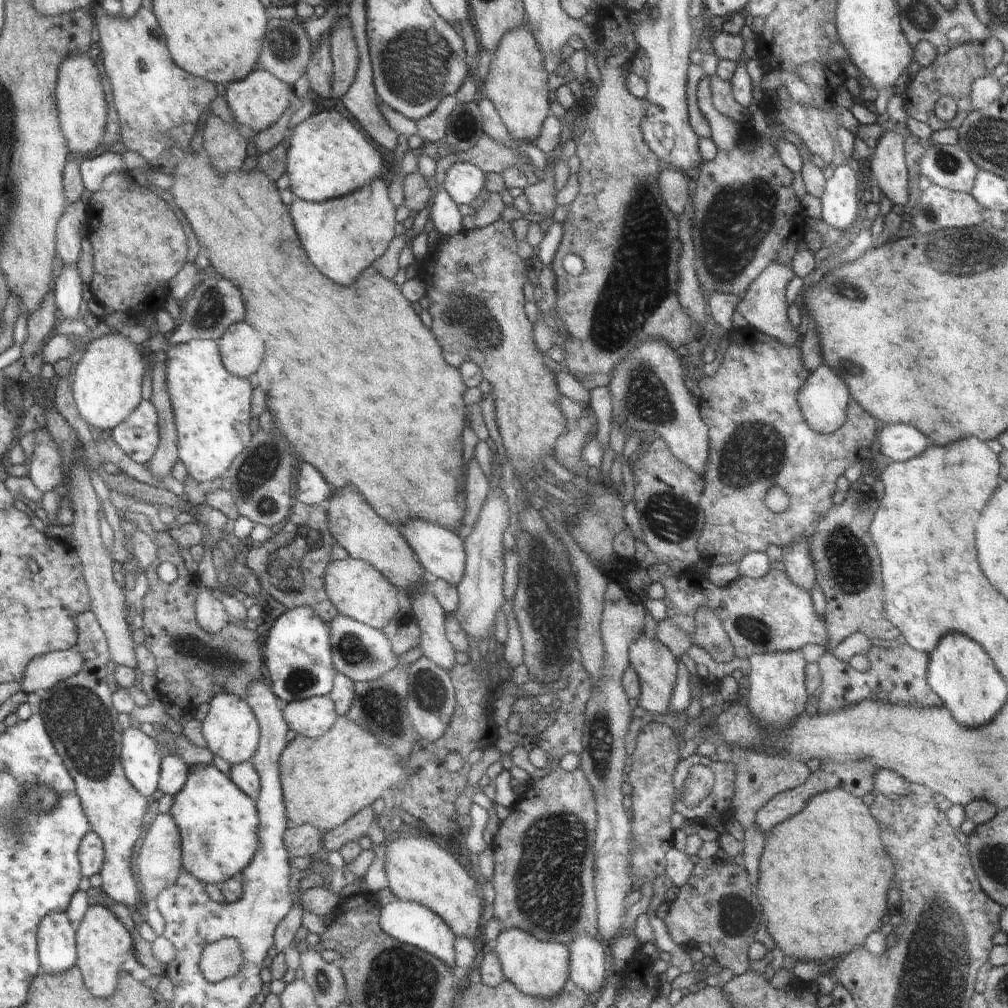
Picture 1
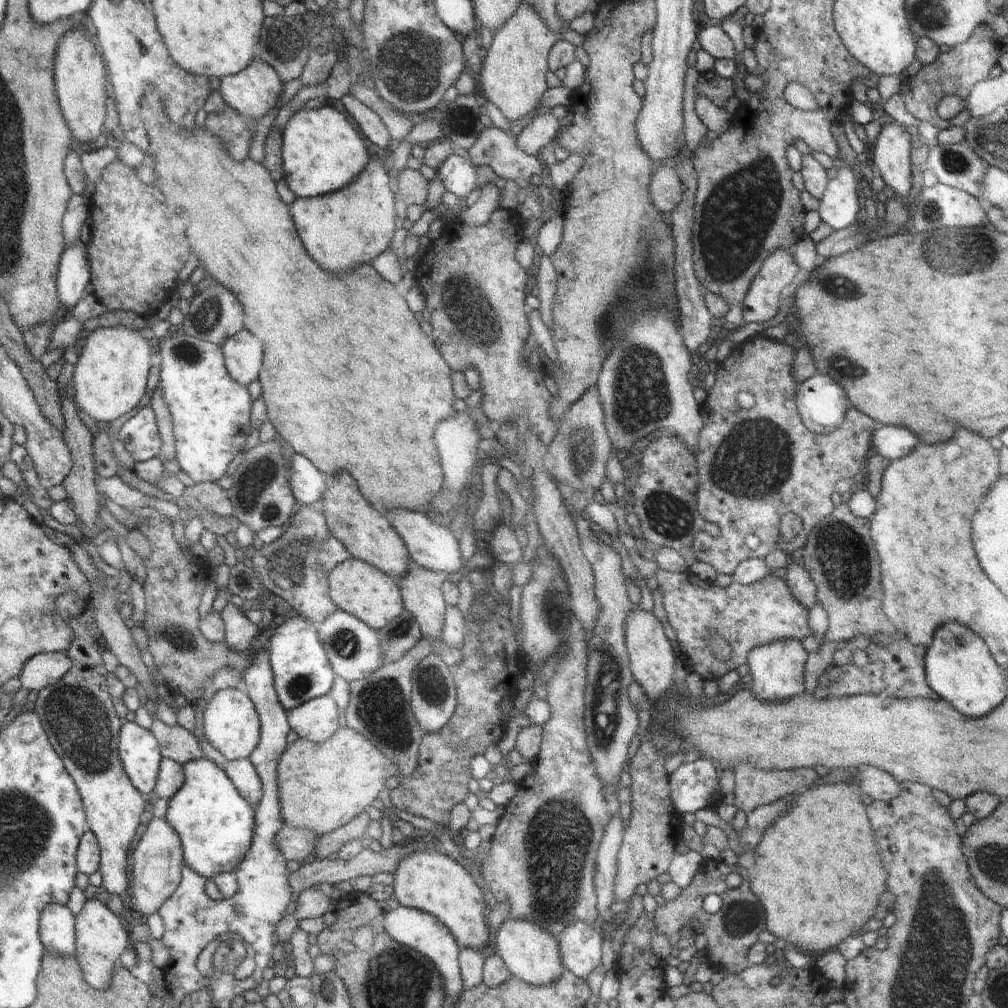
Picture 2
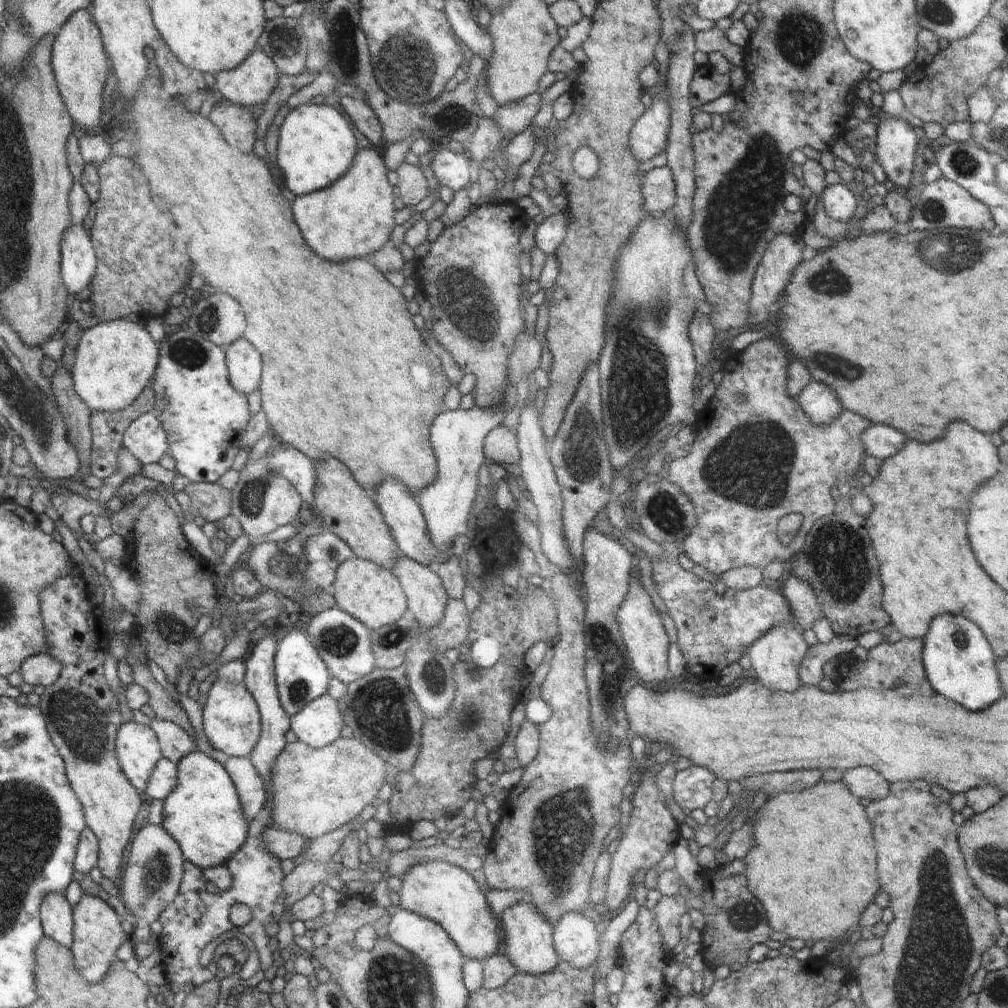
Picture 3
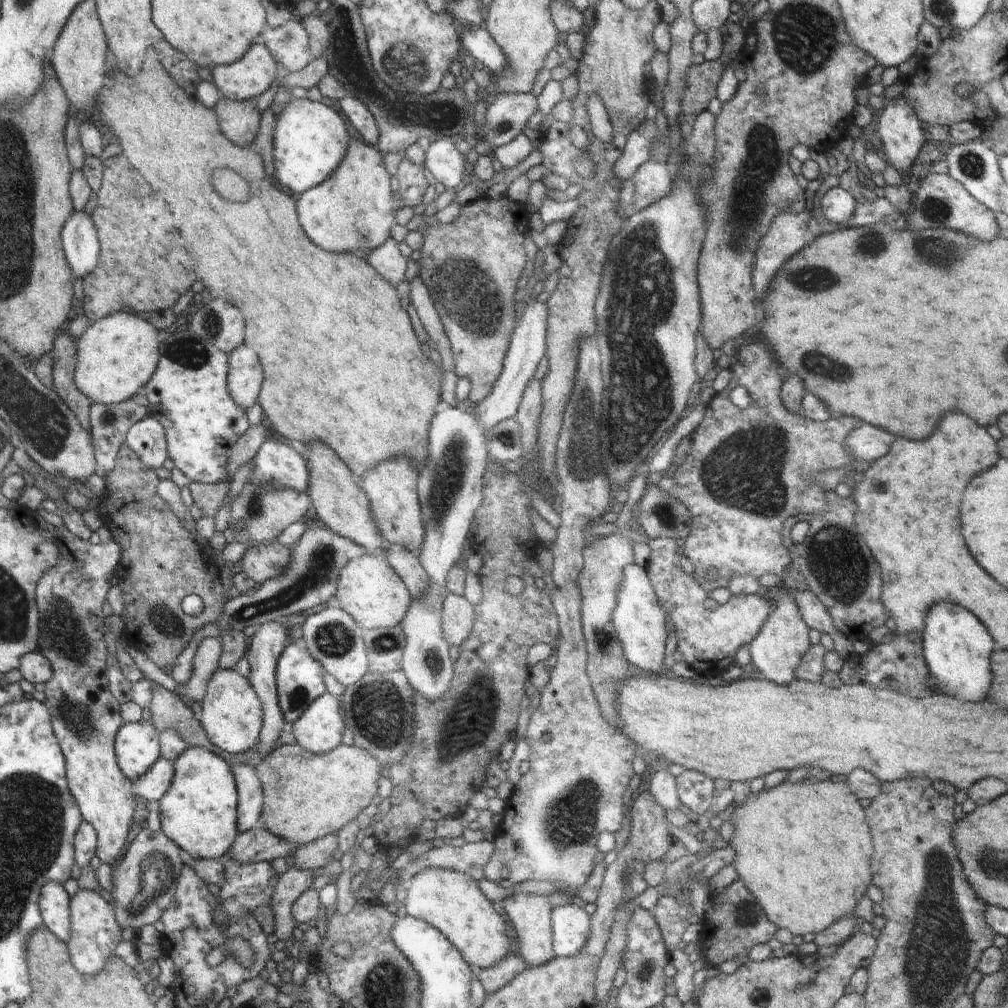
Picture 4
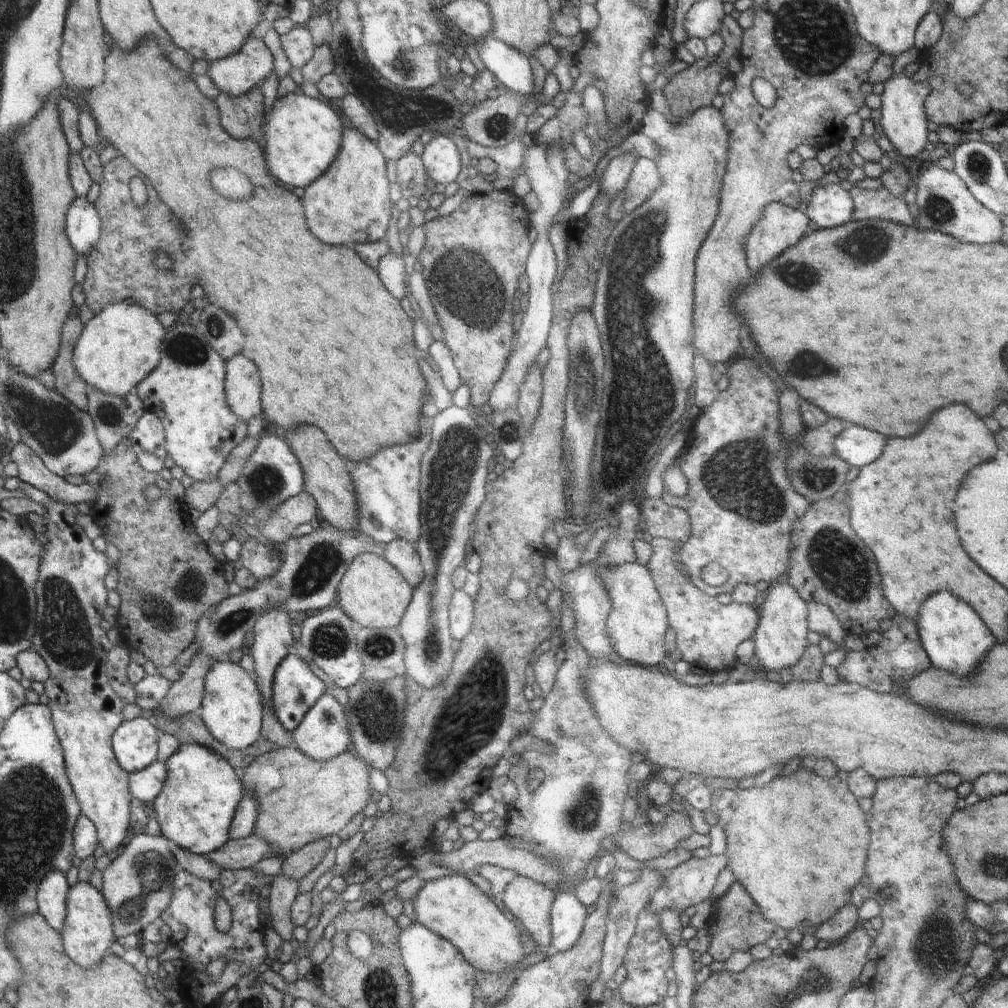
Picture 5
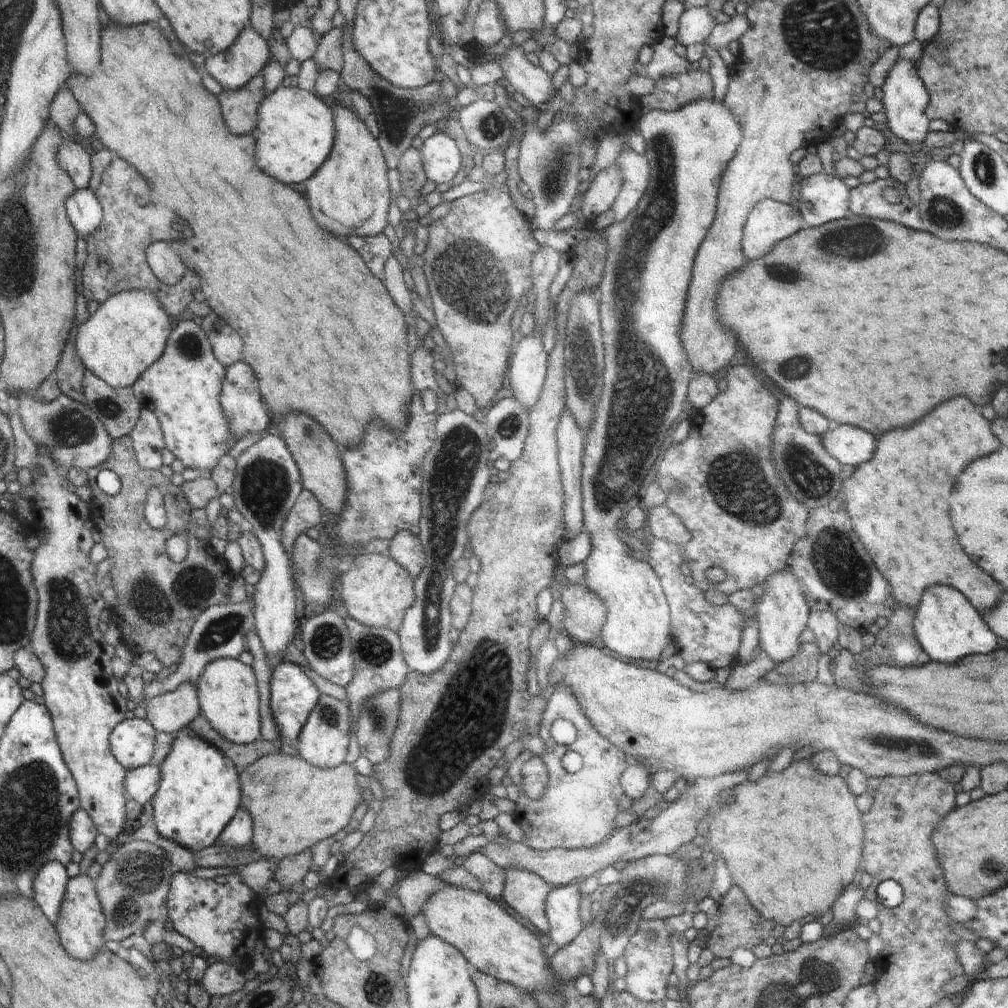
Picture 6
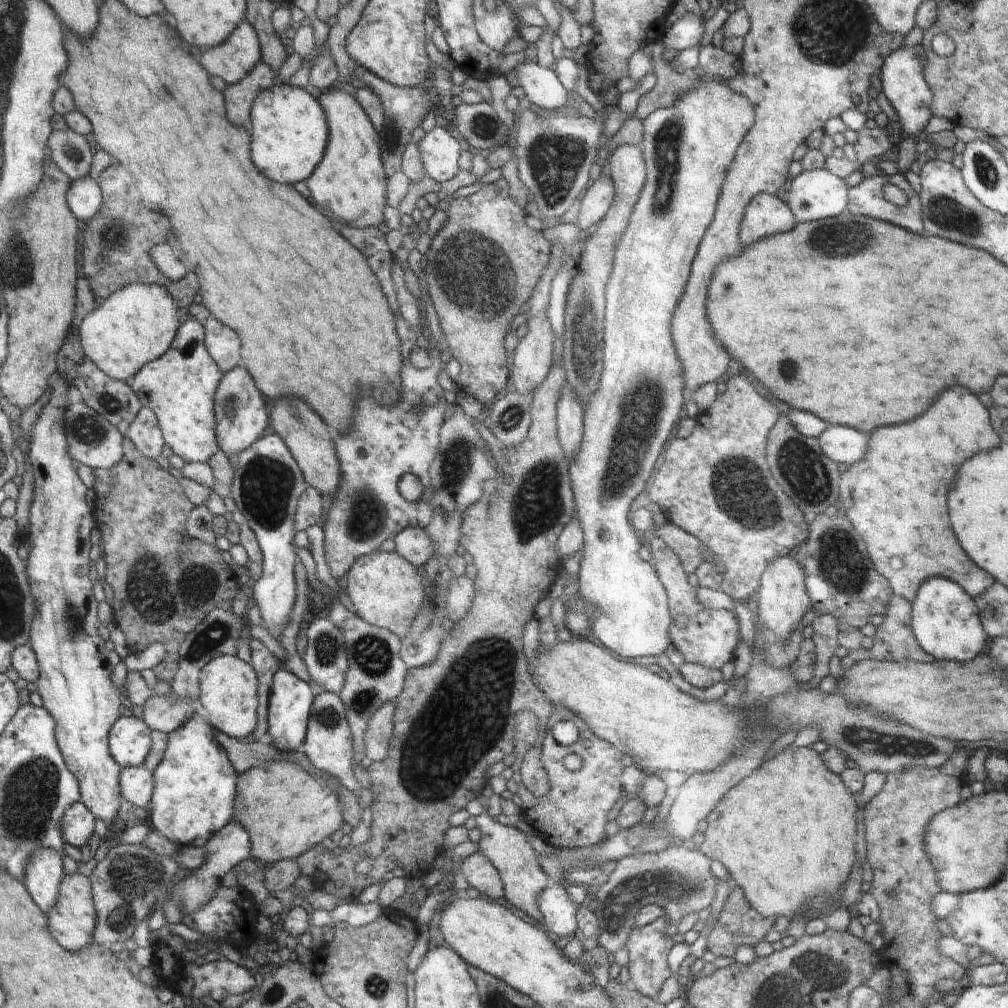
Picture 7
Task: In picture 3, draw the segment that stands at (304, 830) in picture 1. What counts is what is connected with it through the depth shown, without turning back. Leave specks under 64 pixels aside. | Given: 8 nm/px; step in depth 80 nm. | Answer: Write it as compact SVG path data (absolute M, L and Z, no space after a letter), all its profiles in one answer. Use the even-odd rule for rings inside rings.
M268 827L263 834L265 845L263 850L275 856L278 860L288 859L293 862L299 861L307 844L310 842L306 837L298 833Z

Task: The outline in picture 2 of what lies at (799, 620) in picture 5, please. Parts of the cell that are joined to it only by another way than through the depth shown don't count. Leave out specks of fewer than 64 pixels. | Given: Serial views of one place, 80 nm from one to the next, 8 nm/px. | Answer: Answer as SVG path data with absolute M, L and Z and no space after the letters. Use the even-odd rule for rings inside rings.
M798 639L772 641L771 644L760 645L752 649L747 663L752 676L752 692L765 701L786 701L804 694L804 662L807 662L806 650Z

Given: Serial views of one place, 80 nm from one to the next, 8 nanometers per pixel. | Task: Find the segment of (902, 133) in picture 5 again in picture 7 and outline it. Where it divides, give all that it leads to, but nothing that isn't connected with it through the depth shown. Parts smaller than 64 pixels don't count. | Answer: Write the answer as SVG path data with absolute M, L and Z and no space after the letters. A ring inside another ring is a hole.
M913 46L893 50L884 61L881 74L882 88L887 99L892 103L899 118L901 130L910 138L921 137L930 120L933 92L923 77L923 58L916 53Z

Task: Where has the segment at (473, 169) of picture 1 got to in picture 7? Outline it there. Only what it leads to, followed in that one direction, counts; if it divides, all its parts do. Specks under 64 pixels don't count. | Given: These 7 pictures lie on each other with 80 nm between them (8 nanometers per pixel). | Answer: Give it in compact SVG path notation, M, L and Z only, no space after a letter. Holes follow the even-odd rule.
M442 122L417 143L426 176L444 182L459 171L458 158L464 144Z

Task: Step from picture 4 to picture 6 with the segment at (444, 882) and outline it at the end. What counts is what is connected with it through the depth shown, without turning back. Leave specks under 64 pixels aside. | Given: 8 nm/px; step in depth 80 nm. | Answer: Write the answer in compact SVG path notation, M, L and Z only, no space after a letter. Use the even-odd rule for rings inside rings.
M449 884L431 895L423 906L422 914L431 934L455 946L473 970L520 987L528 995L550 991L559 982L549 969L550 957L545 953L545 946L538 942L536 934L522 926L516 918L512 918L498 904L498 900L486 900L482 891L476 893Z

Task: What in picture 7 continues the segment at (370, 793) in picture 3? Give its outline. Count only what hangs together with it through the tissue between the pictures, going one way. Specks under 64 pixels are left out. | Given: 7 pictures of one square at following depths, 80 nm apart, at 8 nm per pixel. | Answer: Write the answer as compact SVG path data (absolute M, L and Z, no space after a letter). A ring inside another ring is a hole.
M285 762L263 763L258 767L252 767L245 773L242 773L239 776L239 789L237 790L237 795L235 798L235 809L233 810L231 820L234 823L242 825L246 829L251 844L250 856L252 856L254 859L258 859L259 861L268 863L276 863L282 859L294 860L302 853L314 848L318 843L321 843L322 840L326 838L326 836L330 836L332 832L336 832L336 830L338 830L338 826L342 824L342 810L340 810L339 794L337 793L338 783L340 783L340 780L338 780L336 777L329 776L328 779L325 777L316 777L305 769L301 769L299 766L296 766L294 763Z

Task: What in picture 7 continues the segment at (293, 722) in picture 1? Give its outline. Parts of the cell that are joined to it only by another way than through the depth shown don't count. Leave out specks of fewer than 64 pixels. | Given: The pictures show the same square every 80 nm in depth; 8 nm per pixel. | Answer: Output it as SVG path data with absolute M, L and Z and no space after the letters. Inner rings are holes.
M324 691L316 695L314 708L311 710L310 725L308 725L307 738L302 746L302 751L307 759L318 770L337 777L340 782L350 791L358 791L361 786L350 772L352 764L352 740L346 714L344 714L344 703L337 693Z

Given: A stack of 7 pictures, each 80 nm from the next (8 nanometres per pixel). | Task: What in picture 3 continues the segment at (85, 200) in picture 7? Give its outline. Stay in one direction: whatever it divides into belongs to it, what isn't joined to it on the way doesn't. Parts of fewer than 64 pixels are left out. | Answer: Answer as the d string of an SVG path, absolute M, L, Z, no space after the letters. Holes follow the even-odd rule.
M71 224L62 242L61 275L73 296L88 286L96 272L96 252L90 233L82 224Z

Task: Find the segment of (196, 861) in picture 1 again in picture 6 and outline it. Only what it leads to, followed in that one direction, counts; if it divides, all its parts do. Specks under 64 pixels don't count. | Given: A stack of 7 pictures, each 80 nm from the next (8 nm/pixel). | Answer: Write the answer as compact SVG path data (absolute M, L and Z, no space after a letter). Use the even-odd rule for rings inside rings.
M184 727L175 734L170 750L160 769L160 782L156 794L152 797L150 808L152 818L149 820L157 828L160 836L180 844L189 851L199 851L214 845L223 830L235 818L241 807L241 786L238 786L238 772L223 751L218 750L207 739L203 739L190 727Z

